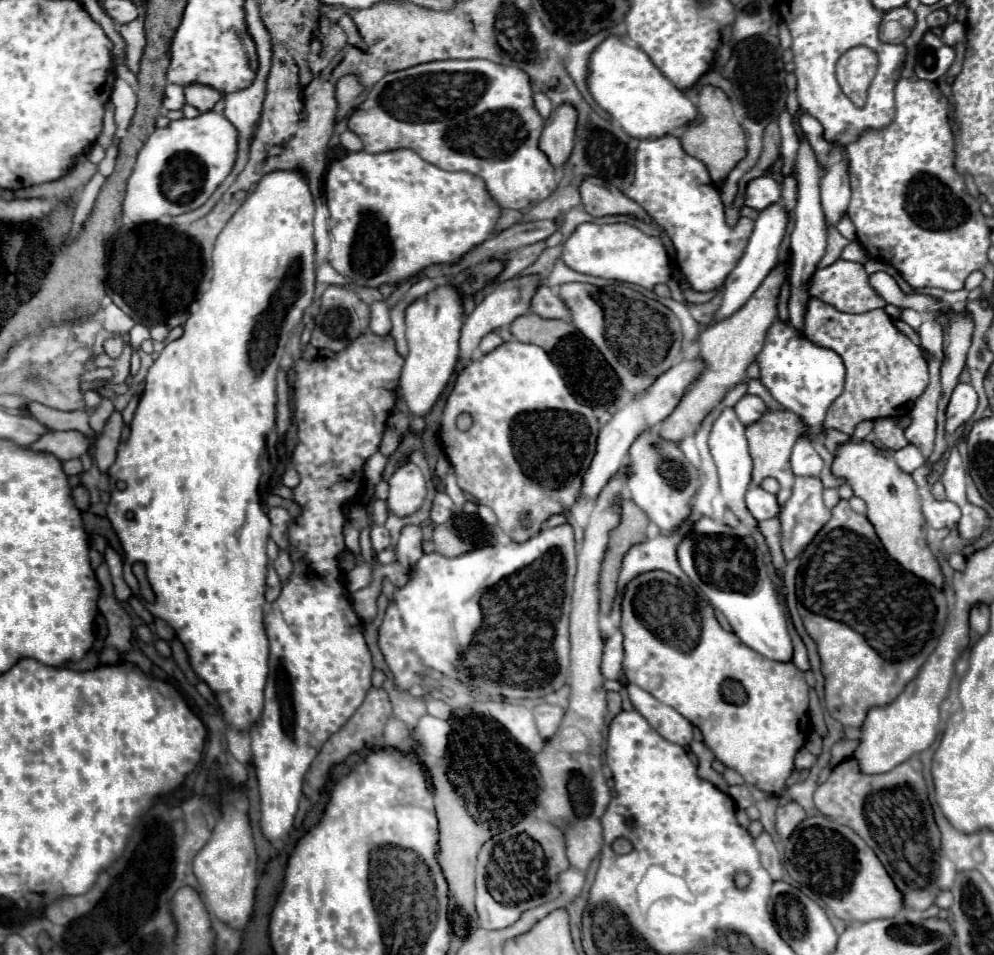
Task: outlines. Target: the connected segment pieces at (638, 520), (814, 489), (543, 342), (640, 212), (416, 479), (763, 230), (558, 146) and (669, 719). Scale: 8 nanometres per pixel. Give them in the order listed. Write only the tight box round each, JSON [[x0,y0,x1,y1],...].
[[600,499,648,615],[778,477,830,561],[510,313,576,353],[580,177,652,223],[388,463,426,517],[714,203,788,321],[540,103,578,167],[628,685,692,745]]

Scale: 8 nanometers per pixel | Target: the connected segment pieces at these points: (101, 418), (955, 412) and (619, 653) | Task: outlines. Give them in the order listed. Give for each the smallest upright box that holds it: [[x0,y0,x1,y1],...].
[[92,397,114,431],[946,383,978,435],[602,631,624,679]]

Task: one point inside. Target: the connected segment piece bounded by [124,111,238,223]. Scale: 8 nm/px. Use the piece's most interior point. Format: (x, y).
(210, 138)

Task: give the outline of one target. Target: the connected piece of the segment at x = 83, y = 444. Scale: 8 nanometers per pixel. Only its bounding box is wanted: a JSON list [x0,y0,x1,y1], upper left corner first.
[32,431,90,461]

